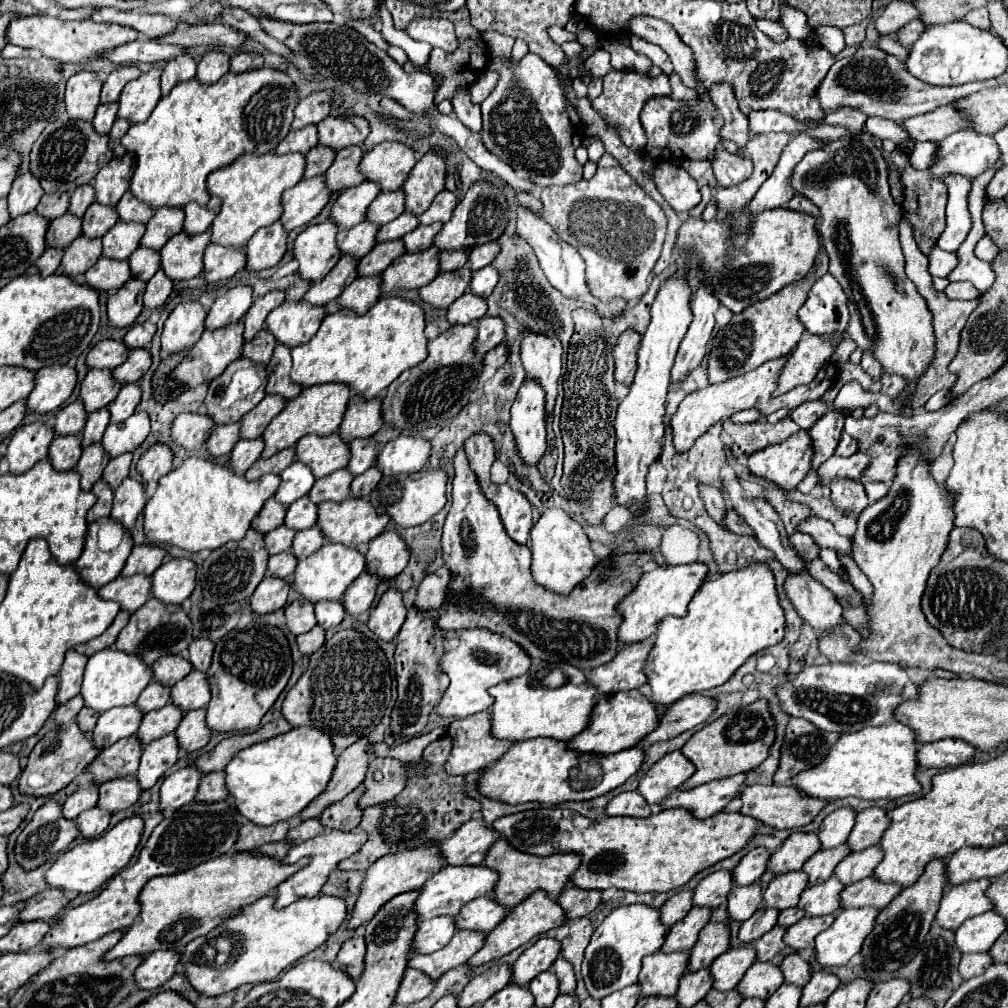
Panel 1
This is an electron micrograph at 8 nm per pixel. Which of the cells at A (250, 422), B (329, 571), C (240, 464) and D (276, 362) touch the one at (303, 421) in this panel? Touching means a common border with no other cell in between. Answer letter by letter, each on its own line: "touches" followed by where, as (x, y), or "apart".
A: touches (273, 417)
B: apart
C: touches (263, 447)
D: touches (295, 396)

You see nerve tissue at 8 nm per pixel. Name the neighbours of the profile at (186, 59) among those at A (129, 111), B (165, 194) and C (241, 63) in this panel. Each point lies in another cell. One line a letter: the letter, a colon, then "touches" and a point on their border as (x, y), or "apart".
A: touches (160, 83)
B: touches (178, 84)
C: apart

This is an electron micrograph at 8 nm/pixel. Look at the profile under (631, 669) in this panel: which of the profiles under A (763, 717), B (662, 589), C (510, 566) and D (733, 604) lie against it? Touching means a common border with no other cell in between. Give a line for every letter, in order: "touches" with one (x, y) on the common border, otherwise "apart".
A: apart
B: touches (636, 642)
C: touches (606, 662)
D: touches (644, 662)

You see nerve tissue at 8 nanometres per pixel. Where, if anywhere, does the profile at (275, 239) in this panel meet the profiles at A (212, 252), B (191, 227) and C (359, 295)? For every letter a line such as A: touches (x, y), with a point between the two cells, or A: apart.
A: touches (246, 259)
B: apart
C: apart

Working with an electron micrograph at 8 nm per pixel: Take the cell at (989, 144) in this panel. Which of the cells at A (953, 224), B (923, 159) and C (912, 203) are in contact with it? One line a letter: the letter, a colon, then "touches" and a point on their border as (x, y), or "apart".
A: touches (957, 174)
B: touches (933, 155)
C: touches (932, 178)

